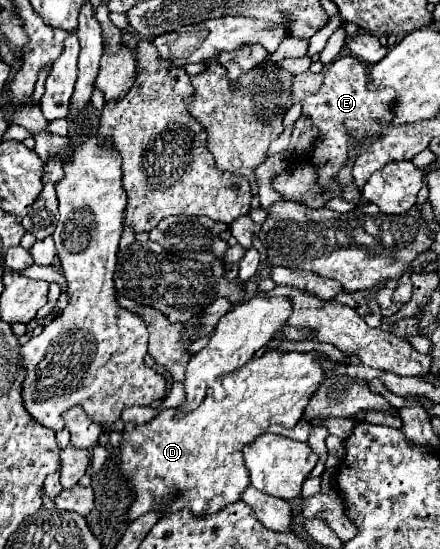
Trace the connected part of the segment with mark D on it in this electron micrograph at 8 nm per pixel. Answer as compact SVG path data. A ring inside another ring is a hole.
M268 349L260 359L250 359L238 371L220 377L220 383L226 391L226 397L222 401L216 401L212 389L208 389L208 395L202 401L202 405L190 413L184 413L180 409L166 409L148 423L142 425L126 423L122 431L122 443L120 443L122 445L120 471L128 479L128 485L134 489L134 503L128 511L128 521L138 519L140 515L144 515L144 511L150 511L164 503L168 503L166 513L188 507L194 515L210 515L238 501L240 491L244 491L250 485L248 471L242 459L244 445L250 445L272 423L280 423L290 429L302 419L302 413L310 397L328 377L320 361L322 355L324 353L320 351L298 353L298 351L284 351L284 349Z

